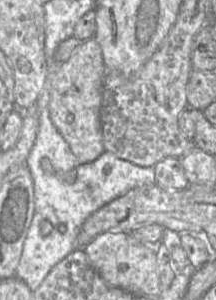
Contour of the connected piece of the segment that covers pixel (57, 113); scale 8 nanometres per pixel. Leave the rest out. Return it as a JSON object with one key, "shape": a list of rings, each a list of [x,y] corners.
{"shape":[[[94,39],[77,46],[70,58],[54,73],[50,91],[50,119],[69,145],[79,164],[93,162],[104,151],[100,109],[106,67],[102,50]]]}

